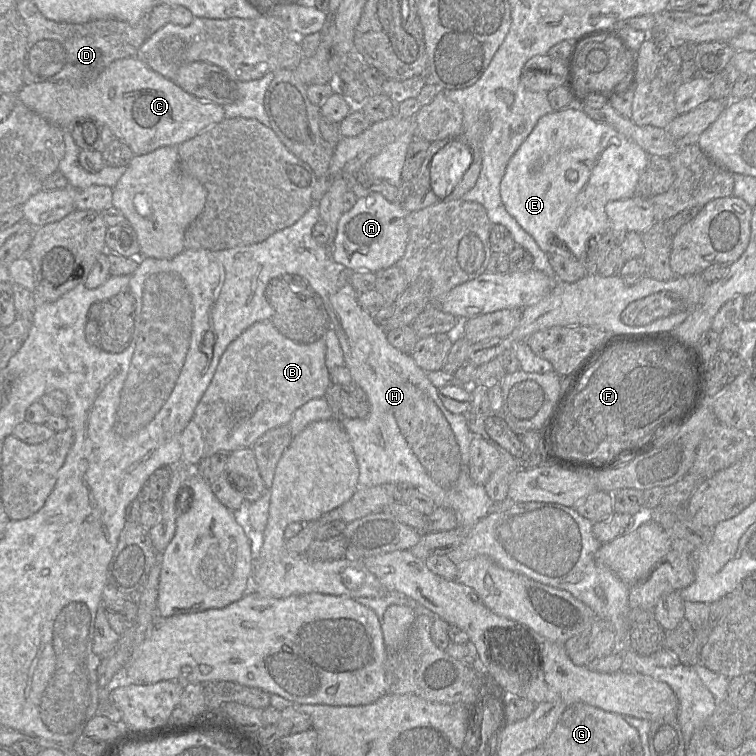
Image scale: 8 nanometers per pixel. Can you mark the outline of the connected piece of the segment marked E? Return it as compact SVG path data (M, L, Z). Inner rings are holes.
M569 106L542 116L532 132L513 154L500 183L500 195L507 212L536 241L545 253L570 251L584 261L588 240L611 231L605 207L610 201L636 195L638 180L650 156L639 145L612 127L598 123L582 110Z

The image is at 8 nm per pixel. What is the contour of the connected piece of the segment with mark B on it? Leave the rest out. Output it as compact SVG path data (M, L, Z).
M270 320L257 322L247 328L227 346L208 388L195 408L193 421L202 431L203 457L252 447L268 430L288 425L294 412L303 404L322 398L331 383L325 354L325 338L311 344L299 344L282 335Z

